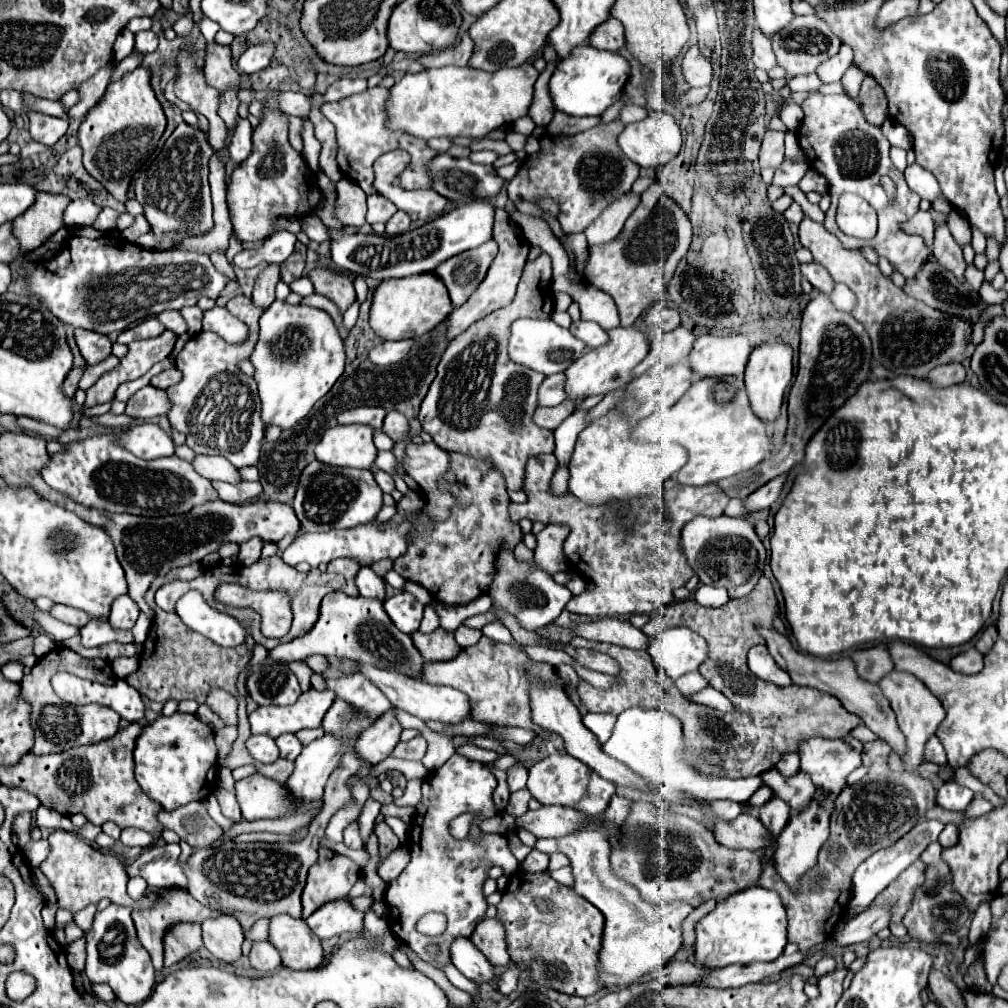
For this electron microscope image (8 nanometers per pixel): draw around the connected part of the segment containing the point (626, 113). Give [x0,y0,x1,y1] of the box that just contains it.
[620,103,648,125]

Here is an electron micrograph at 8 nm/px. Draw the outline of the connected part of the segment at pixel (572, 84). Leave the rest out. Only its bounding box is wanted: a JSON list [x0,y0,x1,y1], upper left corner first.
[548,45,630,115]

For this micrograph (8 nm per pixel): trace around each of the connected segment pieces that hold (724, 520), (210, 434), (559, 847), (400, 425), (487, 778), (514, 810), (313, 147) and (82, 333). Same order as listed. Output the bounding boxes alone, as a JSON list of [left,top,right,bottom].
[[680,517,766,599],[166,295,266,469],[534,831,692,989],[382,411,410,443],[386,755,518,969],[506,789,532,817],[302,119,320,173],[74,329,112,365]]

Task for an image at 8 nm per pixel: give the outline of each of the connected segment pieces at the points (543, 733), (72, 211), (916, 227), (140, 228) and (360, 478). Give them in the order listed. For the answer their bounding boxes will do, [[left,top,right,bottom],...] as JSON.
[[422,637,564,739],[64,199,102,227],[902,211,934,247],[120,215,148,241],[294,461,382,531]]

